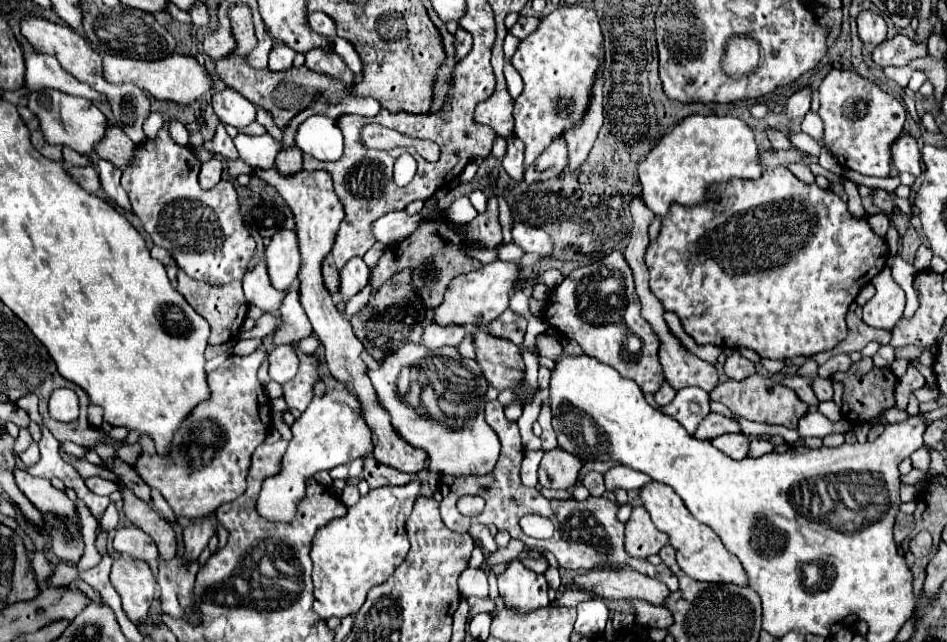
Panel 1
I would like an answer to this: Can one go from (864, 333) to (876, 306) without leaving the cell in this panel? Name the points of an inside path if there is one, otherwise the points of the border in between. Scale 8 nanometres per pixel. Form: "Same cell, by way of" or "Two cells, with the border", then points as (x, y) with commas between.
Two cells, with the border (862, 319), (866, 324), (868, 324), (868, 326), (872, 326), (872, 328), (879, 328), (882, 330), (891, 331)

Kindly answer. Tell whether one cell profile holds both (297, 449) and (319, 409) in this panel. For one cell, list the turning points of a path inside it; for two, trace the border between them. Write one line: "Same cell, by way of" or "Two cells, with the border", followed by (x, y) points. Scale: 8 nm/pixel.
Same cell, by way of (309, 432)

